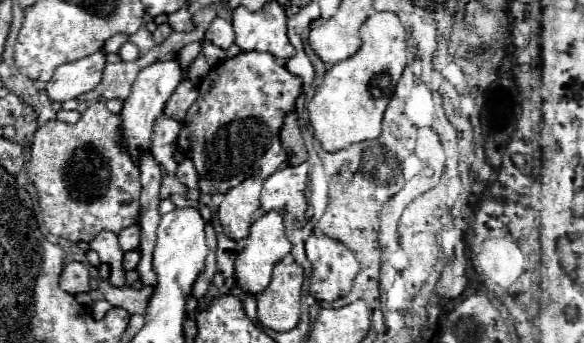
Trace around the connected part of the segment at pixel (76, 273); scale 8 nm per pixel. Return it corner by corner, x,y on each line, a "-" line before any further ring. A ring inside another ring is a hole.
73,261
63,267
63,273
61,273
61,289
63,291
67,291
71,295
85,293
91,289
89,281
91,281
91,277
89,277
87,265

